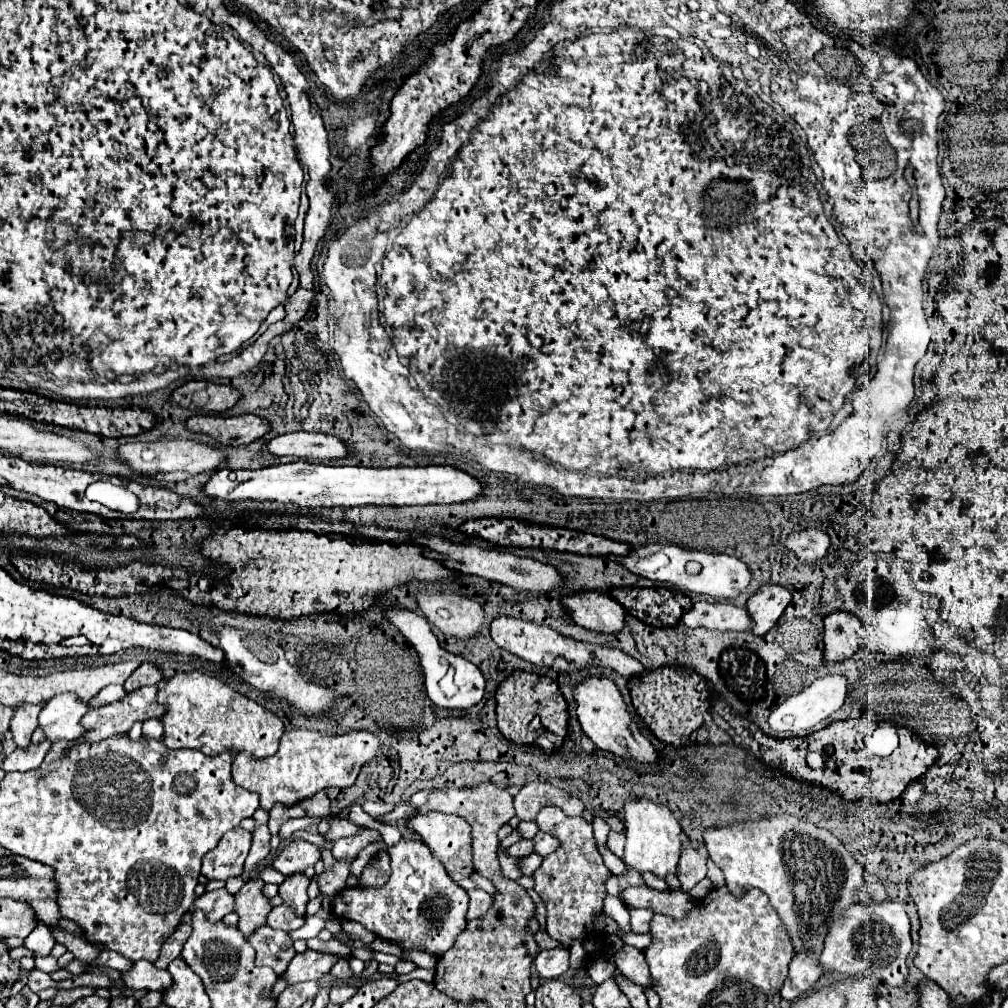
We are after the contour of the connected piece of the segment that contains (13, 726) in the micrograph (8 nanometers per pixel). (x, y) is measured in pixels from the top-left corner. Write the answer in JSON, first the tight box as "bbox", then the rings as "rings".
{"bbox":[10,703,44,749],"rings":[[[20,703],[14,709],[12,715],[12,723],[10,723],[10,731],[14,735],[14,743],[22,749],[26,749],[30,745],[30,735],[32,731],[38,727],[38,713],[42,711],[44,703]]]}

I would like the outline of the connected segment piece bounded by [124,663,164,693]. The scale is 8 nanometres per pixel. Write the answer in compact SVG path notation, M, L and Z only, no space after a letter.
M142 663L130 677L128 677L128 681L126 681L126 691L130 693L130 691L136 691L136 689L140 689L140 687L144 687L144 685L158 685L158 683L162 683L164 681L164 677L162 677L162 671L154 665L154 663Z

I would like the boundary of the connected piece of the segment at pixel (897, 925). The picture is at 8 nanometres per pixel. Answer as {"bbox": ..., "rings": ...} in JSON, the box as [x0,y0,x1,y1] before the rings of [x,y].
{"bbox":[820,901,912,985],"rings":[[[858,901],[842,911],[842,915],[832,923],[828,937],[824,941],[824,951],[820,963],[826,971],[856,977],[860,975],[860,961],[866,963],[866,975],[876,975],[888,985],[902,985],[908,977],[906,959],[912,949],[910,919],[904,907],[896,901]]]}

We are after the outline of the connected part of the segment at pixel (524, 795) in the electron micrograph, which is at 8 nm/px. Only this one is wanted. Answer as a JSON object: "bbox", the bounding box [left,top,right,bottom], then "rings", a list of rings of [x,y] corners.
{"bbox":[514,783,584,821],"rings":[[[526,783],[518,795],[514,797],[514,809],[516,815],[522,821],[534,821],[536,813],[544,803],[552,803],[564,809],[568,815],[582,815],[584,803],[580,797],[570,795],[550,783]]]}

